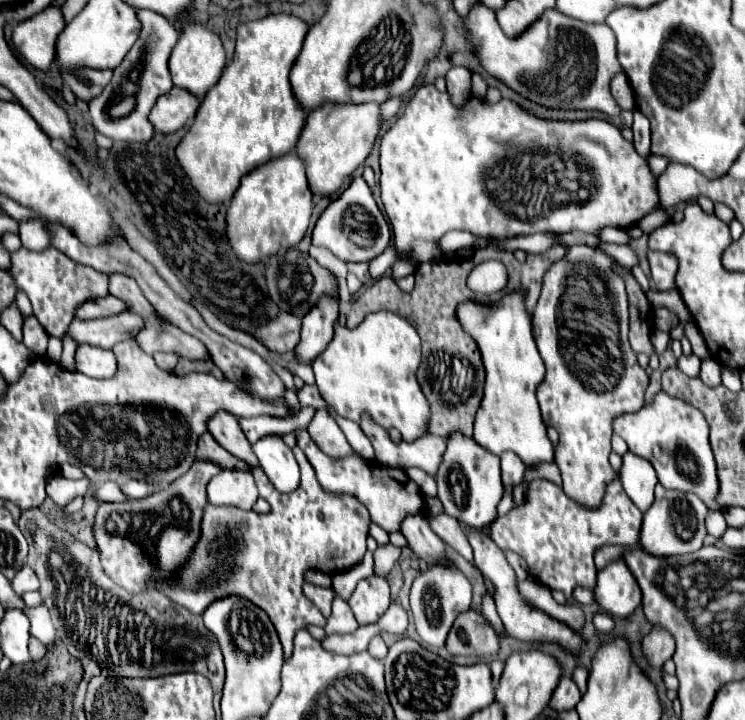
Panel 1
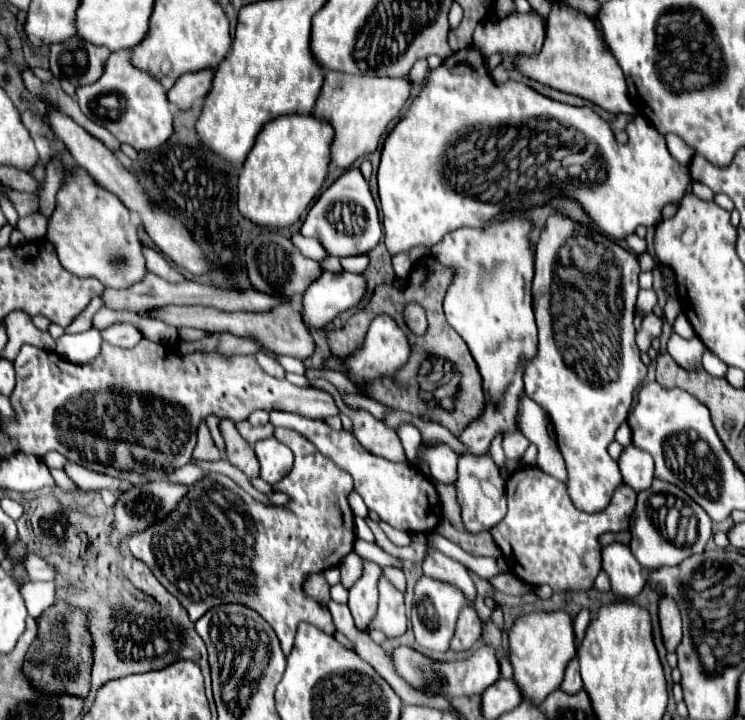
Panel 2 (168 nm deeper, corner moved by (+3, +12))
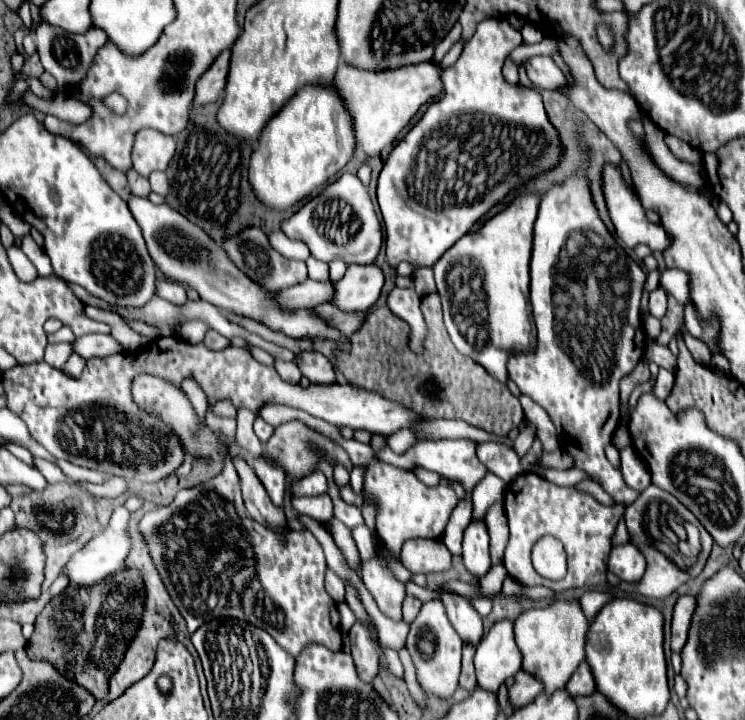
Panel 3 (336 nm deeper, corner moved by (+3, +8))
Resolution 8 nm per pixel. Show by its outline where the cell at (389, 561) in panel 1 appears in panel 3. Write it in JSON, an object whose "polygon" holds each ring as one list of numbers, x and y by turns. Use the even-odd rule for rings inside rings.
{"polygon":[[408,540,400,550,400,560,410,572,444,572,452,568,452,554,440,540]]}

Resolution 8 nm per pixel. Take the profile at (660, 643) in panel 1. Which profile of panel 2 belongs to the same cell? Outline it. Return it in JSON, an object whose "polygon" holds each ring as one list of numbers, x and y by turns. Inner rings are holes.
{"polygon":[[662,598,658,606,660,614,660,628,664,636,664,646,668,652,674,652,676,646,682,640,682,618,680,618,680,608,674,598]]}

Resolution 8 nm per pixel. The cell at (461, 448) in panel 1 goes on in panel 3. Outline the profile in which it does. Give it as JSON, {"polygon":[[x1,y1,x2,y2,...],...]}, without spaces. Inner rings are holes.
{"polygon":[[484,518,470,520,466,532,464,532,464,542,462,542,462,556,466,568,474,576,484,576,486,570,490,568,490,554,488,554,488,528]]}

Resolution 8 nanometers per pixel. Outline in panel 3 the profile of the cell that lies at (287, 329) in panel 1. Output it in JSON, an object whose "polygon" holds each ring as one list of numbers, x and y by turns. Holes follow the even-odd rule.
{"polygon":[[318,350,302,352,294,358,294,362,312,384,334,384,336,382,336,374,334,374,330,360],[298,362,302,362,302,364,298,364]]}

